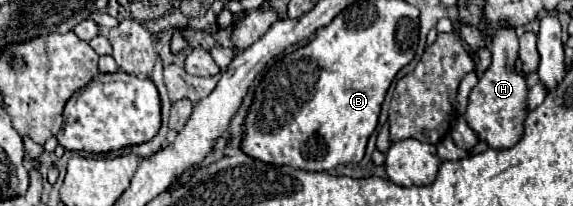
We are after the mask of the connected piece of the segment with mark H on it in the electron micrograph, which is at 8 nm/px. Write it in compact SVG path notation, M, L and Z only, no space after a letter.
M505 26L499 28L491 42L491 66L479 78L477 86L469 94L469 104L465 110L465 120L479 140L487 142L489 148L503 150L513 148L515 140L523 136L523 120L527 118L527 82L521 72L515 70L515 60L519 54L519 42L515 30Z

